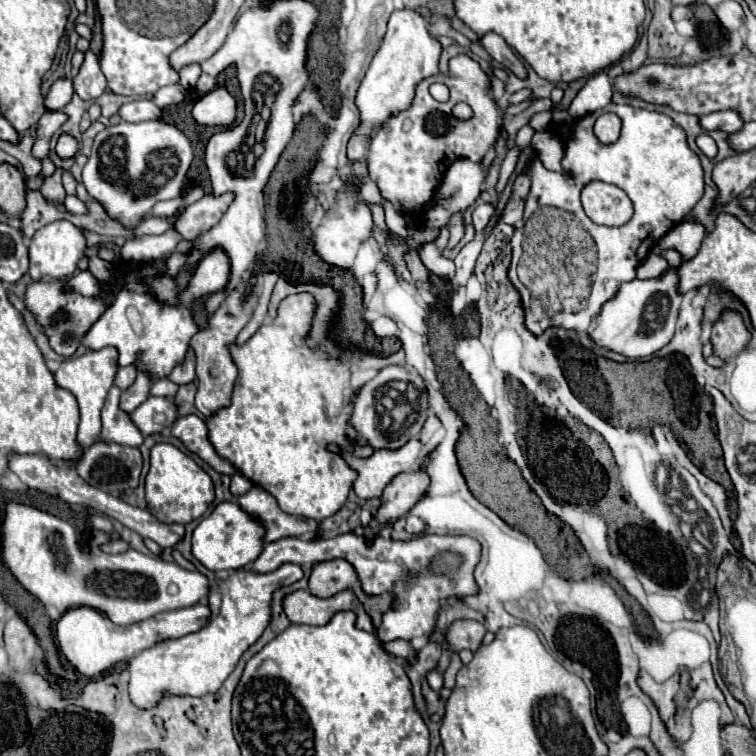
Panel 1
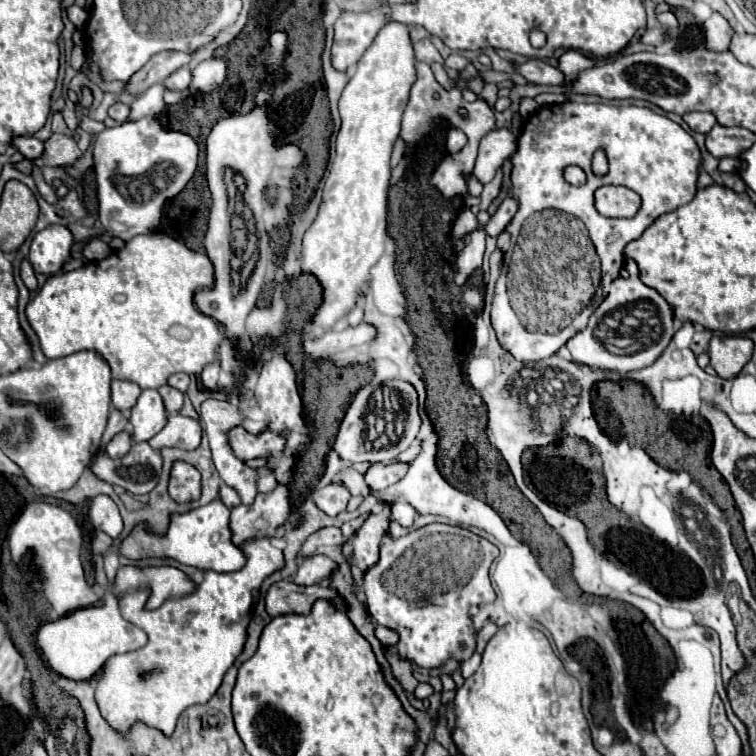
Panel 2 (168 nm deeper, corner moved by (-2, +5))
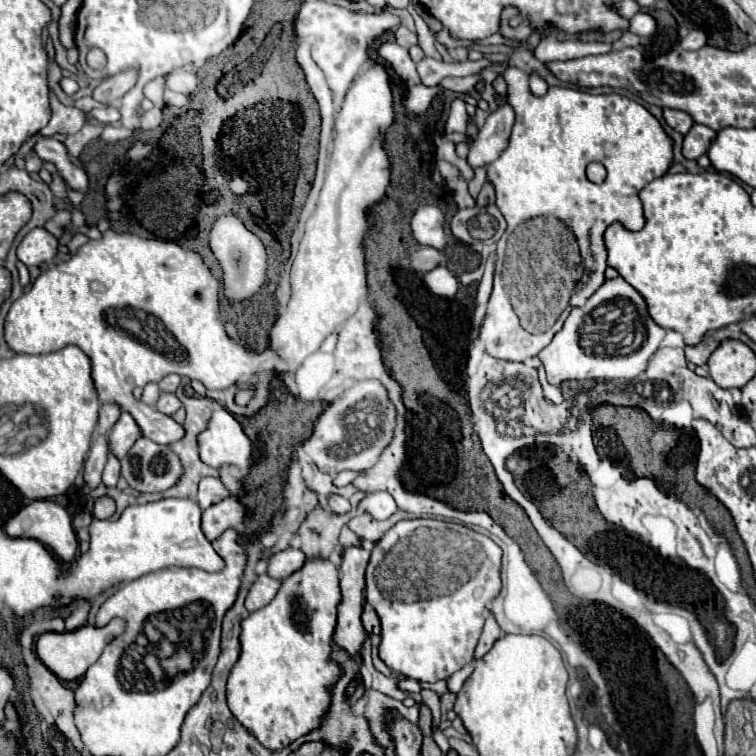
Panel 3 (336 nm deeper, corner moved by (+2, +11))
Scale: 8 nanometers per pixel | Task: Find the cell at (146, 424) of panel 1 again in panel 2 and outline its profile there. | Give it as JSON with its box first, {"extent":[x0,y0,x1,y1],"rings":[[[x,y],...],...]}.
{"extent":[129,389,167,441],"rings":[[[145,389],[129,413],[133,441],[147,441],[167,423],[167,409],[157,389]]]}

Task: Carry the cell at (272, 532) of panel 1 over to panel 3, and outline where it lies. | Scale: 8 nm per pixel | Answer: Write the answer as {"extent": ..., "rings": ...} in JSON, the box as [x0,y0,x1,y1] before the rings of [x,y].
{"extent":[201,497,245,541],"rings":[[[227,497],[203,511],[201,531],[209,541],[213,541],[225,529],[241,527],[243,521],[245,521],[245,507],[235,497]]]}

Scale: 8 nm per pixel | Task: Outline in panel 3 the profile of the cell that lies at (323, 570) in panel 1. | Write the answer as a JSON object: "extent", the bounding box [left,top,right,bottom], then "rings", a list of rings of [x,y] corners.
{"extent":[267,549,307,579],"rings":[[[283,549],[275,555],[269,557],[269,563],[267,563],[267,575],[273,577],[273,579],[283,579],[283,577],[289,577],[291,573],[295,573],[295,569],[301,569],[303,567],[303,561],[307,557],[303,555],[301,549]]]}

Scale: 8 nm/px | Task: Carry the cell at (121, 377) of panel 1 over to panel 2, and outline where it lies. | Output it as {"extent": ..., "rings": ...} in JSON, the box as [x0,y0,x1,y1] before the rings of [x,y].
{"extent":[111,379,141,413],"rings":[[[113,379],[113,383],[111,383],[111,399],[113,399],[113,405],[119,411],[129,413],[129,409],[135,405],[139,395],[141,395],[141,389],[139,389],[137,383]]]}

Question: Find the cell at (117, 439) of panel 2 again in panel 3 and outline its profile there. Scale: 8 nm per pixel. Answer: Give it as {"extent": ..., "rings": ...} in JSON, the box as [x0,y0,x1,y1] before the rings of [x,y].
{"extent":[103,457,119,487],"rings":[[[111,457],[107,459],[107,465],[105,465],[105,471],[103,471],[103,485],[105,487],[115,487],[117,485],[117,479],[119,479],[119,461],[117,457]]]}

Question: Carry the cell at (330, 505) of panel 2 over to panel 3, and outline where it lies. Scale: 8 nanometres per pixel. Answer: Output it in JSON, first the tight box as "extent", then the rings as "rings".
{"extent":[329,495,351,515],"rings":[[[331,495],[331,497],[329,497],[329,509],[331,509],[333,513],[337,513],[337,515],[343,515],[343,513],[351,511],[351,503],[345,501],[345,499],[339,497],[339,495]]]}

